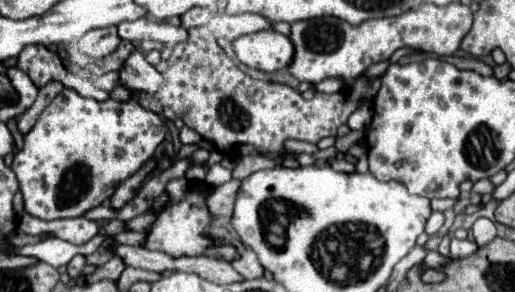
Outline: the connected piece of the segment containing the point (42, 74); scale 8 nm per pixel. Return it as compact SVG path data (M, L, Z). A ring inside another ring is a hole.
M32 44L32 46L26 46L20 56L18 56L18 62L16 62L16 68L24 70L32 82L40 88L44 84L48 84L50 80L58 80L62 82L66 88L72 88L76 90L80 96L84 98L94 98L94 100L108 100L108 92L106 90L100 90L96 88L94 84L90 84L88 80L80 80L76 78L74 74L70 74L60 56L46 48L44 44Z

